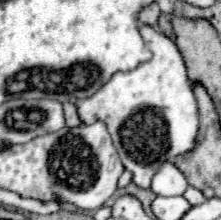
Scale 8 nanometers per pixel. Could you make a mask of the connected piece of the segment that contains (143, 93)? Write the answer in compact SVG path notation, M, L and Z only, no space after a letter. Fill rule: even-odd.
M146 24L140 26L140 34L152 52L152 58L136 70L116 72L96 94L76 100L76 110L84 124L102 120L108 126L124 168L134 174L132 182L140 188L150 188L160 162L174 160L178 154L194 148L198 108L178 46Z

